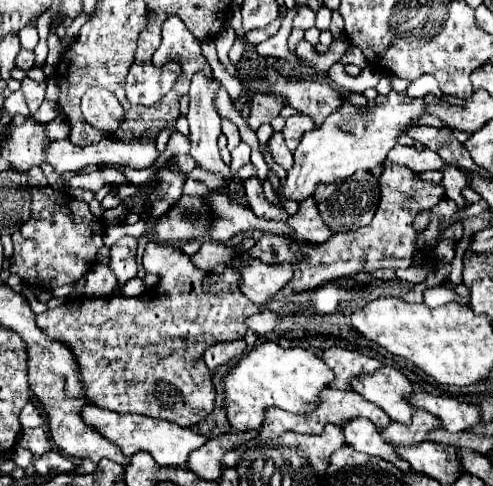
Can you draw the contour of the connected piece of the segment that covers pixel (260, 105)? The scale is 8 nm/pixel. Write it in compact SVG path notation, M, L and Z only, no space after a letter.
M258 92L258 94L254 96L254 100L252 100L252 116L250 116L250 120L248 120L248 126L250 126L252 130L258 130L260 124L270 122L272 118L276 118L282 106L284 106L284 102L282 102L278 96Z

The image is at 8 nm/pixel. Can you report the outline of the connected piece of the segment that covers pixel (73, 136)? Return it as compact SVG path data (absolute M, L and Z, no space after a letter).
M72 124L72 132L70 132L70 142L76 146L86 146L86 144L94 144L108 138L108 134L100 134L100 130L96 130L94 126L82 126L82 124Z

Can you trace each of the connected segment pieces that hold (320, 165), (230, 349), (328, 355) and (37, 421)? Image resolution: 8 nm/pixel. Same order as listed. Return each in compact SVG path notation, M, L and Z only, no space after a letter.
M390 92L386 96L376 96L368 102L368 112L358 114L354 106L344 98L340 112L332 114L322 128L304 134L300 146L294 152L294 166L286 172L286 178L280 180L276 196L280 200L296 200L312 196L318 184L332 184L346 180L356 170L372 170L382 166L386 154L396 146L396 138L404 134L404 128L414 126L412 118L422 116L424 104L444 104L444 96L424 96L410 98L404 92Z
M234 340L234 342L216 342L214 346L210 346L210 348L206 348L206 352L204 352L204 362L206 362L206 366L210 368L210 370L214 370L216 366L220 366L220 364L224 364L224 362L228 362L228 360L232 360L232 358L236 358L236 356L242 356L244 352L246 352L246 342L244 340Z
M326 348L322 352L322 360L336 374L332 386L340 388L340 390L350 390L348 388L348 378L350 376L370 374L370 372L380 368L378 360L374 360L370 356L364 356L360 352L354 352L354 350L346 350L346 348Z
M26 404L20 412L20 424L22 428L34 428L34 426L42 426L42 416L38 412L38 408L34 404Z

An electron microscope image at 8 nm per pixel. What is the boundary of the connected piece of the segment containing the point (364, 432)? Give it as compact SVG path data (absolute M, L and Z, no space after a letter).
M350 418L342 426L342 434L344 434L346 442L352 448L356 448L358 452L364 452L370 456L380 456L380 458L392 462L400 470L410 468L408 462L404 462L396 456L394 446L390 446L388 442L384 442L380 438L380 430L372 422L368 422L368 418Z

